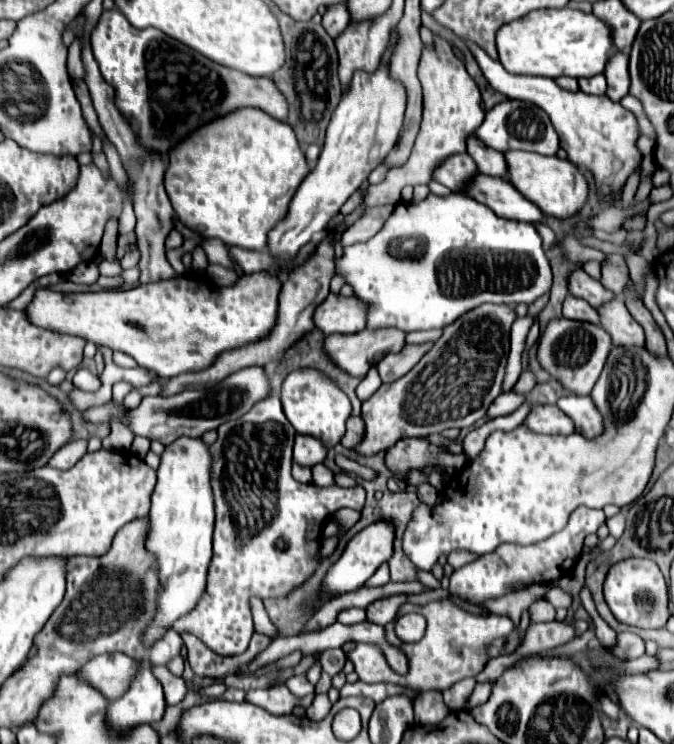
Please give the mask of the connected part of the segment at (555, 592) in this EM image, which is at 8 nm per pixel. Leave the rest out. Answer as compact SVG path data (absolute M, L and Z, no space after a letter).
M551 586L551 590L547 590L547 594L543 596L545 600L549 601L555 608L569 608L572 604L572 597L569 594L565 594L561 588L557 586Z

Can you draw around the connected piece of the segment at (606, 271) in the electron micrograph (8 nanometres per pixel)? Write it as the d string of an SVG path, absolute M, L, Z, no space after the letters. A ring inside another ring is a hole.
M609 254L607 262L603 264L601 284L605 288L613 290L613 294L621 296L623 294L623 286L625 286L625 278L629 278L629 272L625 268L625 260L619 254Z

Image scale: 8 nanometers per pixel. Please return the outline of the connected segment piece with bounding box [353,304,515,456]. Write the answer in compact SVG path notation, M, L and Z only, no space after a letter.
M483 304L445 326L443 336L421 362L399 380L381 384L381 388L363 402L365 438L353 450L361 456L373 456L389 450L397 440L407 436L427 438L447 428L469 428L481 420L489 404L501 394L513 320L515 312L511 306Z

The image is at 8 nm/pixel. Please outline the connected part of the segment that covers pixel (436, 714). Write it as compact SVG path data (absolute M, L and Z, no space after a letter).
M421 692L413 700L415 704L415 722L417 724L439 724L447 714L449 708L443 702L441 692Z

